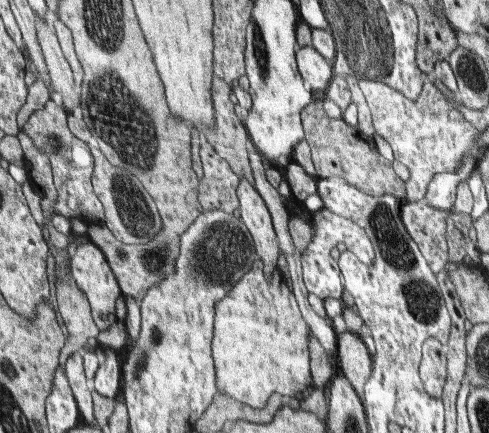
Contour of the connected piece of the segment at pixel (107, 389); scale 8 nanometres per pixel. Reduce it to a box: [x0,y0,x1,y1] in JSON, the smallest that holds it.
[93,346,121,398]

